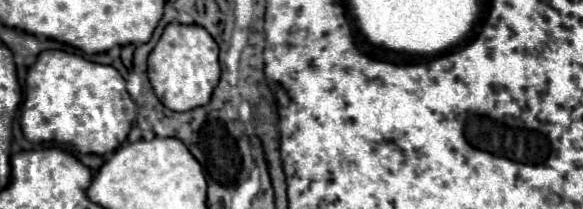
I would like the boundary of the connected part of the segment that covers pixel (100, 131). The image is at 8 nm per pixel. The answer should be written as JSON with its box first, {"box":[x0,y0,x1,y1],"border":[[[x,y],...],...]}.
{"box":[20,51,136,155],"border":[[[42,51],[28,69],[20,125],[32,143],[72,145],[82,153],[104,155],[118,149],[136,117],[122,75],[110,65],[98,65],[66,51]]]}

